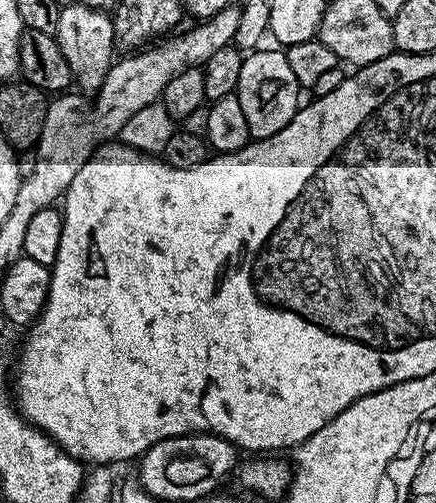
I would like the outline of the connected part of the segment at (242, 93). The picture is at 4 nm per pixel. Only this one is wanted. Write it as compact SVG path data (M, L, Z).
M257 48L243 57L243 72L239 72L236 96L243 116L247 116L247 128L254 139L270 138L282 130L298 112L297 77L287 64L287 56L280 49Z

